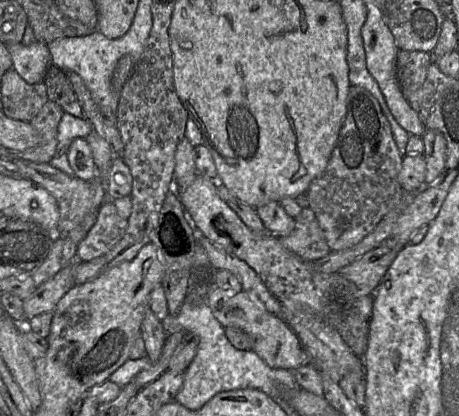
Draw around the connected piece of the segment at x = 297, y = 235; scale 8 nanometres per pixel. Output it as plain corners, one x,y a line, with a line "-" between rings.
309,204
295,218
295,223
291,233
278,237
286,249
309,262
315,262
329,253
324,233

